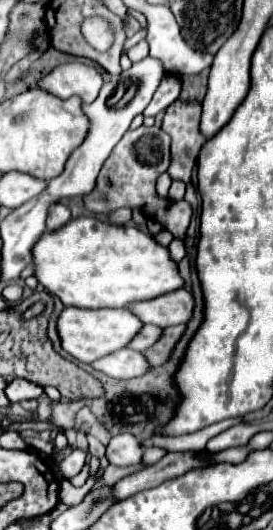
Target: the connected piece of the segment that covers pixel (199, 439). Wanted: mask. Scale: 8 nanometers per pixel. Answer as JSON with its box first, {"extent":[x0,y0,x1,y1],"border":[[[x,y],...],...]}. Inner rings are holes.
{"extent":[142,417,243,452],"border":[[[241,417],[231,418],[223,420],[221,422],[212,424],[202,430],[191,434],[185,434],[180,436],[155,436],[150,440],[142,441],[142,446],[144,449],[156,446],[160,448],[166,448],[168,452],[186,451],[186,450],[196,450],[200,451],[206,448],[206,444],[210,438],[220,434],[224,430],[242,423],[243,419]]]}

